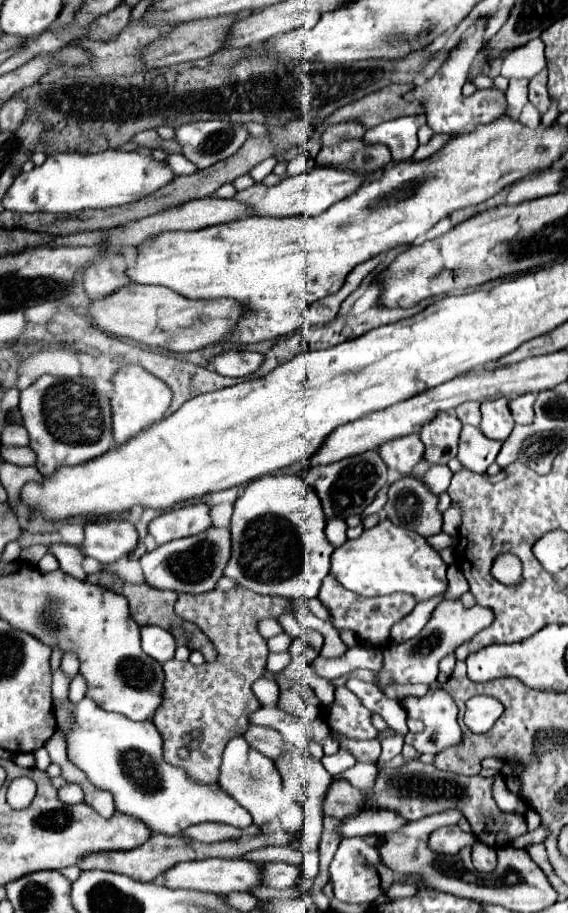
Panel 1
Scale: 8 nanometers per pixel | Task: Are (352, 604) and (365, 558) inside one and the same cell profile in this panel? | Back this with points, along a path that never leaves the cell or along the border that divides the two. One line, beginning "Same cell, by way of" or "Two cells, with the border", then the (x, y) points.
Two cells, with the border (330, 573), (343, 588), (359, 596), (381, 597), (400, 593), (412, 596), (416, 603)

